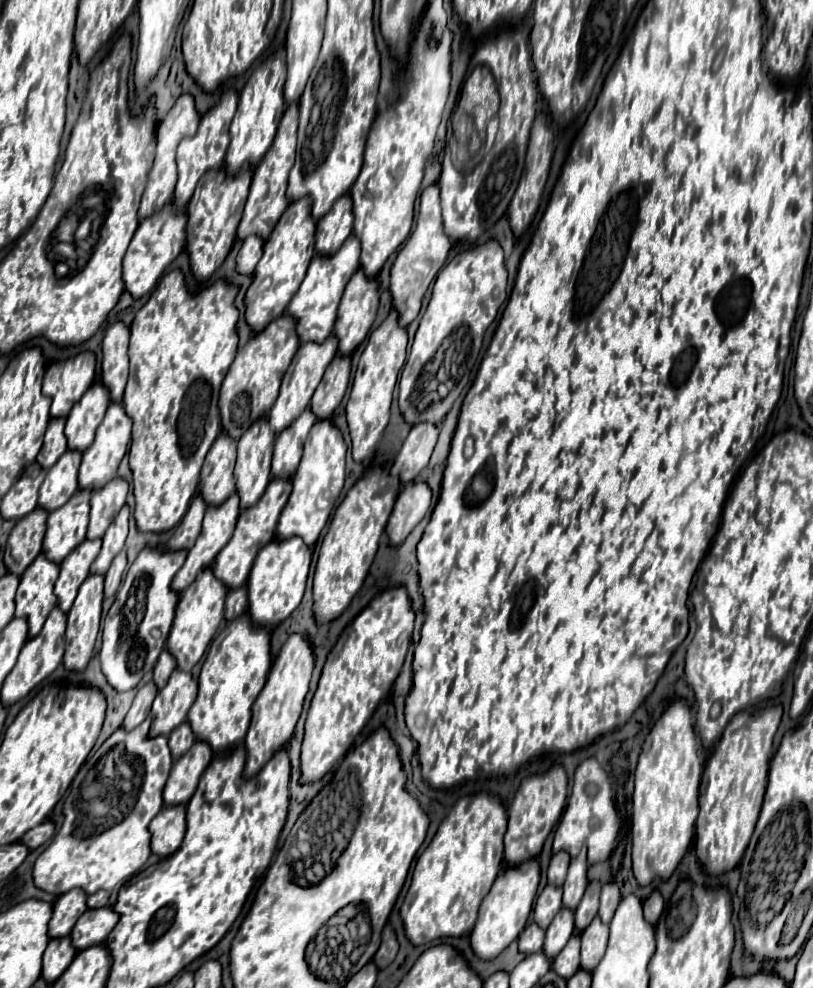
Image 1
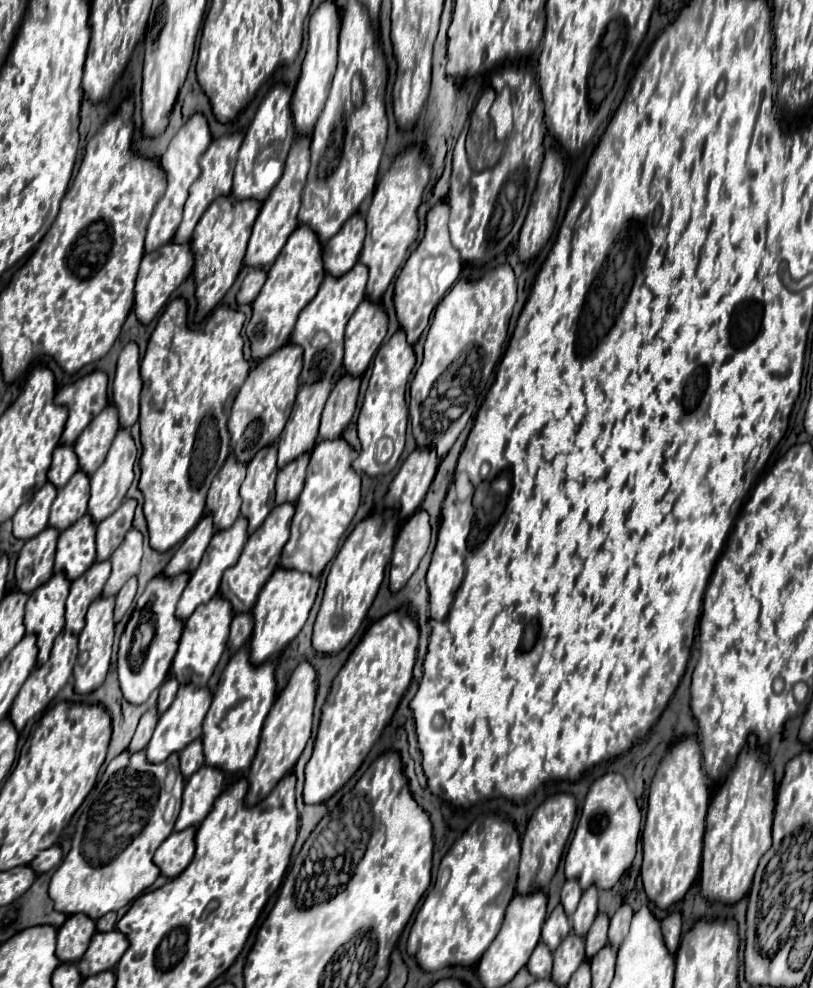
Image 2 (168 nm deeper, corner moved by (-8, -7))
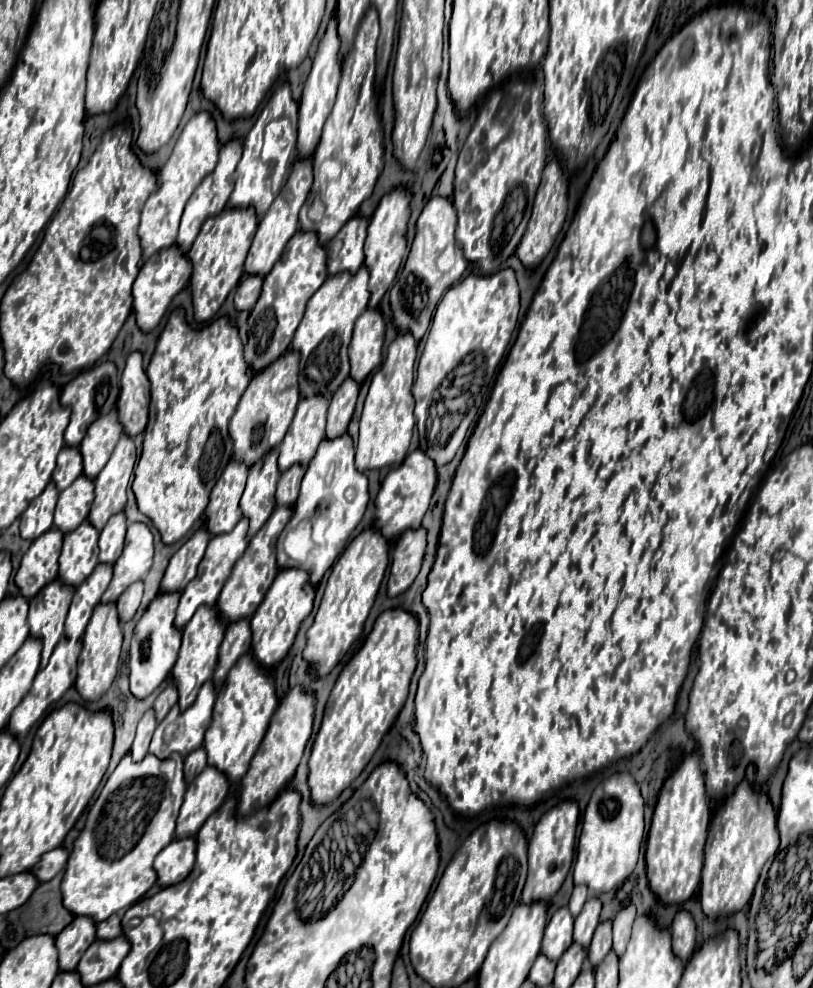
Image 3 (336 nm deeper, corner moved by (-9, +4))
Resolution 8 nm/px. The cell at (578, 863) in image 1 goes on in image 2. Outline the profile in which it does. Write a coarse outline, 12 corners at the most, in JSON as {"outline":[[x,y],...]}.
{"outline":[[597,888],[583,892],[573,932],[583,938],[597,916]]}

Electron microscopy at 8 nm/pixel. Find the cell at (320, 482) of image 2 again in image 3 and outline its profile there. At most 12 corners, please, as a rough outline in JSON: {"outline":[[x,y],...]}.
{"outline":[[348,433],[318,445],[278,565],[312,585],[368,503]]}

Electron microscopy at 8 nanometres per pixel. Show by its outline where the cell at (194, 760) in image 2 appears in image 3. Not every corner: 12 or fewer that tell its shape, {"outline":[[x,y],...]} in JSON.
{"outline":[[204,747],[184,757],[186,781],[206,767]]}

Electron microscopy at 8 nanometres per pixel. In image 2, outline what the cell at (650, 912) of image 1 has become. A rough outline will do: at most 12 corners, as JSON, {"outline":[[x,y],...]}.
{"outline":[[669,914],[661,922],[665,946],[679,950],[681,914]]}

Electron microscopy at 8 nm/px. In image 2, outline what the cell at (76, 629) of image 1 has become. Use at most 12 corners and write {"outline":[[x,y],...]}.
{"outline":[[115,598],[89,606],[73,668],[77,694],[105,682]]}

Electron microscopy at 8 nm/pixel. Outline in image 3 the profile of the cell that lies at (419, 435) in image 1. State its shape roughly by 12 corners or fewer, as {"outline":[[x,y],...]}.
{"outline":[[420,449],[382,481],[376,523],[386,539],[418,529],[436,485]]}

